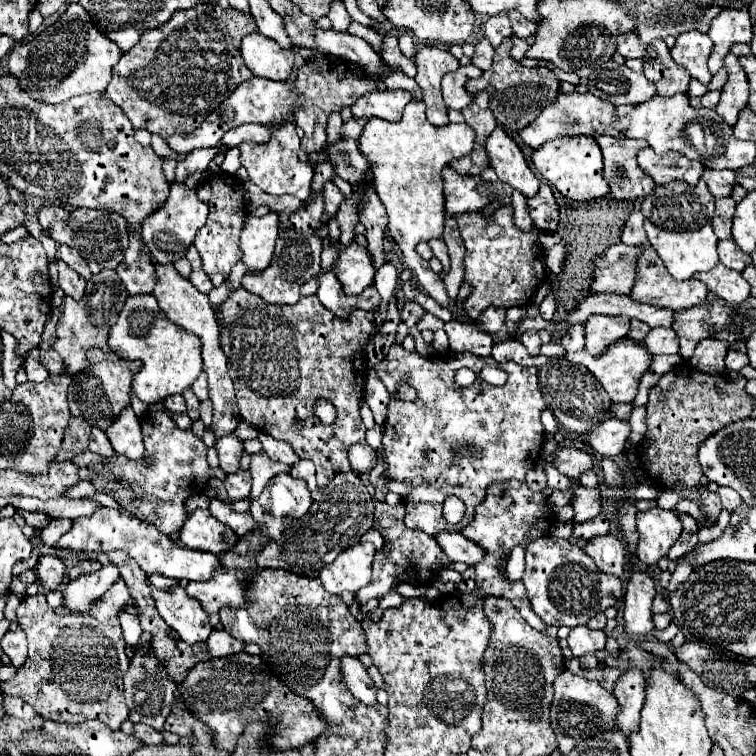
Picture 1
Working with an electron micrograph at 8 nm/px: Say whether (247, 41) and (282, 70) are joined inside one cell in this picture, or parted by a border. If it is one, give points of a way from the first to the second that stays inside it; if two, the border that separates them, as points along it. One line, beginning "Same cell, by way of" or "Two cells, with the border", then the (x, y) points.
Same cell, by way of (282, 69)

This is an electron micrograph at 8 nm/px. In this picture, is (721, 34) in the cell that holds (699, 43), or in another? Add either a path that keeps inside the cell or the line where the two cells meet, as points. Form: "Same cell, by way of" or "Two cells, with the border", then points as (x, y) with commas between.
Two cells, with the border (708, 33), (708, 36), (710, 36), (710, 38), (712, 39), (713, 48), (712, 53), (708, 58), (707, 65), (710, 69), (710, 72), (713, 75)

